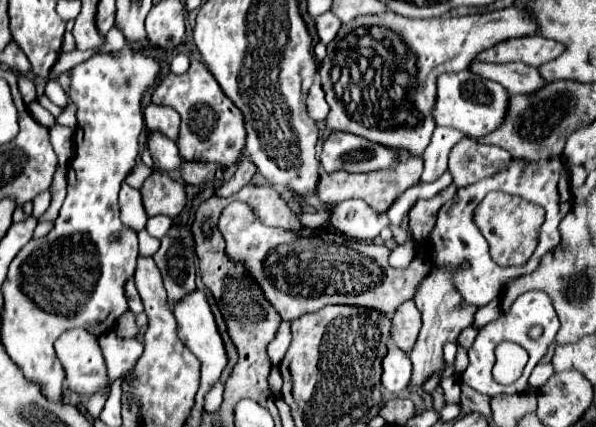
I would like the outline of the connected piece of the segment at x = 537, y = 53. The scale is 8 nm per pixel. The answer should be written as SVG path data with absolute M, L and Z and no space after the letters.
M529 35L521 39L501 41L495 47L477 55L477 59L485 63L525 63L531 67L539 67L547 61L557 59L565 51L565 45L555 39L547 39L541 35Z

